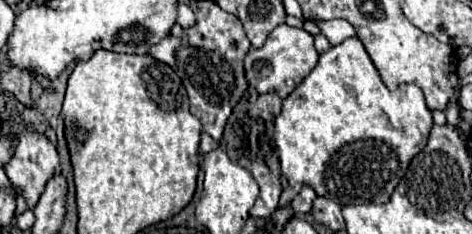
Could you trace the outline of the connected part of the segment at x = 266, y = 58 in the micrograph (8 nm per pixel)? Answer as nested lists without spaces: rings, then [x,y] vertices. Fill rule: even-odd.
[[[281,24],[269,34],[267,42],[259,50],[251,48],[247,52],[245,76],[247,76],[249,86],[255,88],[259,94],[277,92],[281,98],[287,98],[305,80],[305,76],[315,68],[317,58],[319,54],[313,46],[313,36],[307,30]]]

